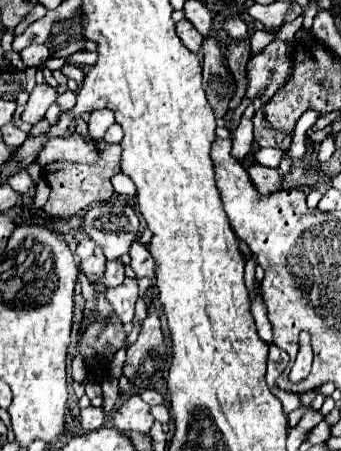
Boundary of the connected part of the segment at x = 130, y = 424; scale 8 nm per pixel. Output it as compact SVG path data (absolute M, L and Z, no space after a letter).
M132 395L128 397L116 411L114 411L114 425L118 431L138 431L138 433L148 433L154 417L148 411L150 407L138 397Z

